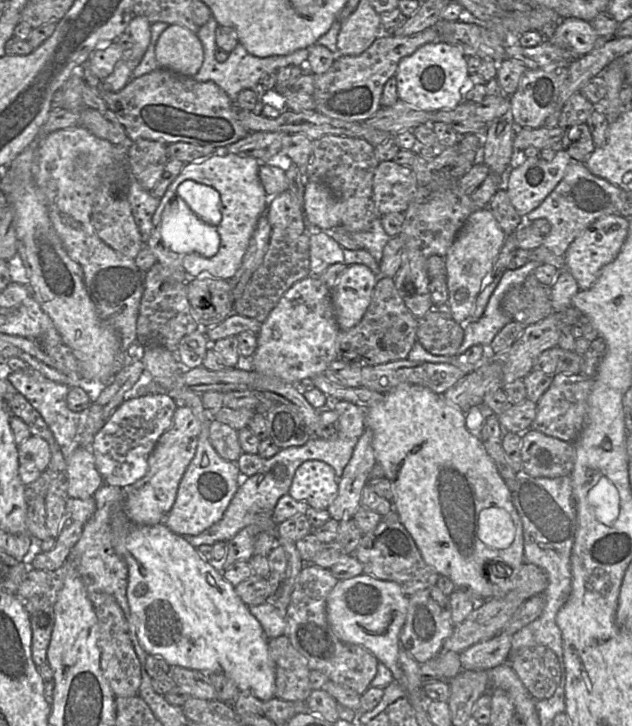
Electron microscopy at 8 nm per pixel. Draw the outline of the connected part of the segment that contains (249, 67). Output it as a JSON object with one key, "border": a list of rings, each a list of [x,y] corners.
{"border":[[[212,16],[204,25],[200,26],[196,32],[203,46],[204,57],[203,63],[198,72],[193,76],[193,79],[198,82],[213,81],[227,93],[234,103],[241,90],[253,89],[265,75],[271,72],[277,72],[286,66],[299,66],[308,59],[309,48],[299,49],[289,55],[259,58],[249,54],[246,48],[238,43],[234,50],[229,53],[228,59],[220,63],[215,58],[215,52],[218,49],[215,41],[215,31],[218,26],[218,22]]]}

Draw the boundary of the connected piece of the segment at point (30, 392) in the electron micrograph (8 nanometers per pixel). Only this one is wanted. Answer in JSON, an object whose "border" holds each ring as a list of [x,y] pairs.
{"border":[[[30,367],[11,373],[6,370],[3,370],[3,372],[5,373],[5,380],[9,379],[17,392],[22,394],[40,413],[53,433],[57,444],[64,452],[65,460],[67,461],[69,452],[76,443],[76,433],[81,417],[80,412],[74,412],[67,406],[67,395],[70,388],[64,384],[47,379],[41,373]]]}

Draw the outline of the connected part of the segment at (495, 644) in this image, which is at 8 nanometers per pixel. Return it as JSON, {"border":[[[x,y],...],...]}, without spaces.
{"border":[[[504,631],[471,646],[460,654],[462,671],[490,671],[502,665],[509,658],[511,646],[512,636]]]}

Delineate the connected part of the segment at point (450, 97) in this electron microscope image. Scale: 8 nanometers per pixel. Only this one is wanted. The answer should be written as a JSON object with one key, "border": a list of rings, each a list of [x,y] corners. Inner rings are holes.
{"border":[[[428,43],[398,64],[395,78],[398,99],[415,110],[435,113],[452,110],[464,100],[468,86],[466,56],[456,46],[446,43]]]}

